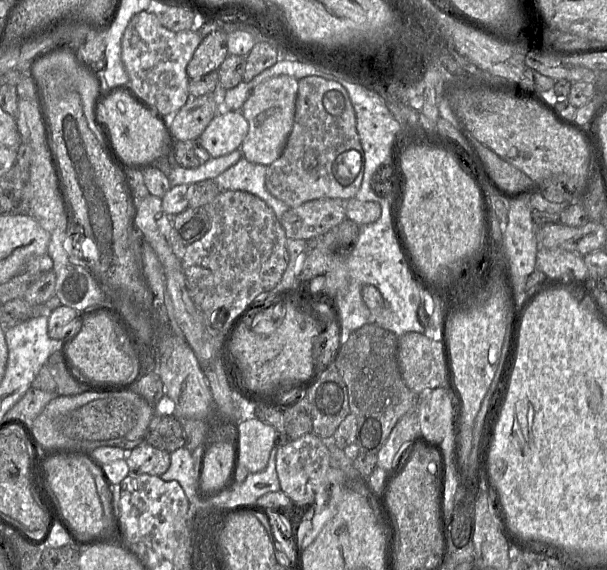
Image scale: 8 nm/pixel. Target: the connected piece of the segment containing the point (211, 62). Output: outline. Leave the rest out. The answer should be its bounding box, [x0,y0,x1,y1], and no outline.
[186,31,229,80]

